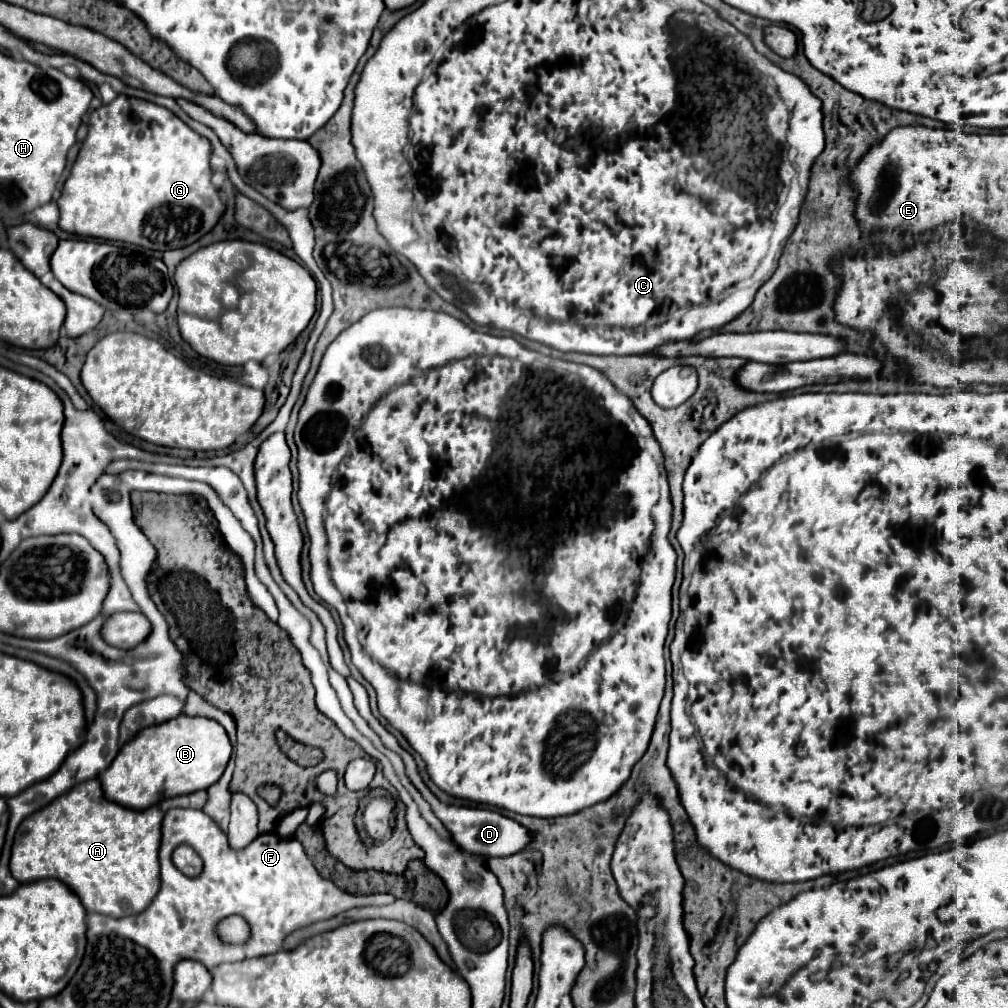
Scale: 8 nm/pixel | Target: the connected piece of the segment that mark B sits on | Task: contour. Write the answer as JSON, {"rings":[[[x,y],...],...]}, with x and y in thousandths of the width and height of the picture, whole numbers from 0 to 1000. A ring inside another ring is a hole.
{"rings":[[[177,710],[175,714],[167,714],[167,718],[159,718],[159,722],[147,722],[147,726],[139,726],[127,742],[121,742],[119,748],[113,752],[113,758],[99,768],[99,776],[107,794],[117,796],[131,804],[143,804],[153,798],[159,798],[165,792],[188,788],[194,784],[204,784],[214,778],[224,764],[230,750],[230,738],[224,724],[206,712],[190,712],[190,710]]]}

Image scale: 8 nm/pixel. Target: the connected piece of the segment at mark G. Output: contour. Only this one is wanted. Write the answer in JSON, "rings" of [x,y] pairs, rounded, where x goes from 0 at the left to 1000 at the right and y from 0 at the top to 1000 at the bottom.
{"rings":[[[119,93],[119,95],[115,95],[113,101],[109,101],[109,103],[105,103],[105,105],[99,105],[97,109],[93,109],[93,111],[87,115],[87,135],[85,135],[85,139],[81,141],[81,147],[79,147],[79,151],[77,151],[77,157],[75,157],[75,161],[73,161],[73,165],[71,165],[69,183],[67,183],[67,179],[65,179],[63,190],[62,190],[62,194],[58,196],[60,226],[65,228],[65,230],[71,230],[71,232],[79,232],[79,234],[93,234],[93,236],[129,240],[129,242],[135,242],[135,244],[143,244],[143,246],[149,246],[149,248],[161,248],[161,250],[188,244],[188,242],[196,240],[202,232],[206,232],[206,230],[216,222],[216,218],[220,216],[220,212],[224,210],[224,204],[220,202],[220,198],[218,198],[218,194],[216,194],[216,187],[210,183],[208,153],[210,153],[208,141],[206,141],[202,135],[198,135],[196,131],[192,131],[192,129],[190,129],[185,121],[181,121],[177,115],[173,115],[173,111],[169,111],[169,109],[163,107],[163,105],[145,101],[145,99],[141,99],[141,97],[133,97],[133,95]]]}

